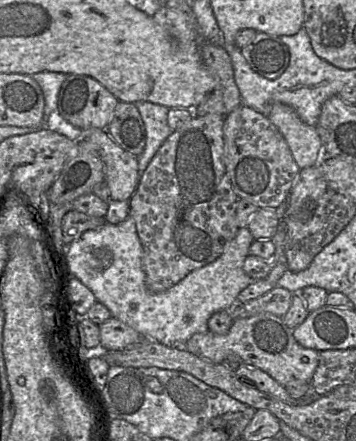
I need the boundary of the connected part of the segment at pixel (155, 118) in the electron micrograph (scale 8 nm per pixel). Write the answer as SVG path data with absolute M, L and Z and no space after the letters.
M148 101L136 102L135 106L140 112L146 130L146 145L137 157L140 179L158 149L173 130L167 123L168 107Z

